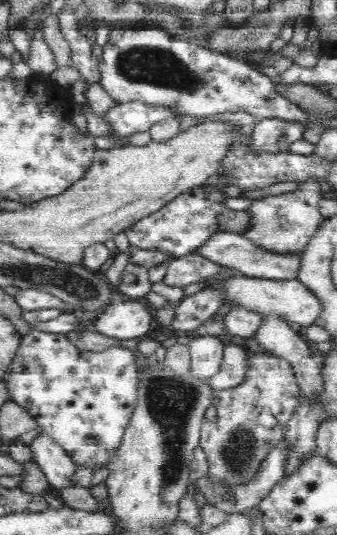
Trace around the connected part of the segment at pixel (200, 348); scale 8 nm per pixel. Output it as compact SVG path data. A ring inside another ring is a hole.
M198 336L190 341L188 350L191 356L190 373L206 380L218 372L225 346L220 337Z

